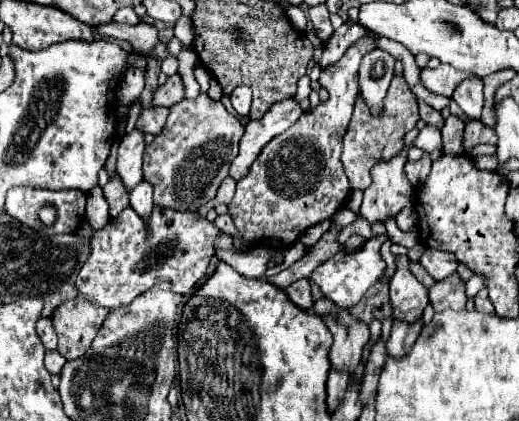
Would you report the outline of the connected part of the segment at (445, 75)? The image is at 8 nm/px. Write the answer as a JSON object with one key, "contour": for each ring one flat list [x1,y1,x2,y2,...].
{"contour":[[439,65,437,69,421,69,421,83,425,89,429,89,431,93,437,95,445,95,451,97,455,85,459,85,459,81,467,79,469,73,459,73,457,69,451,69,451,65]]}

